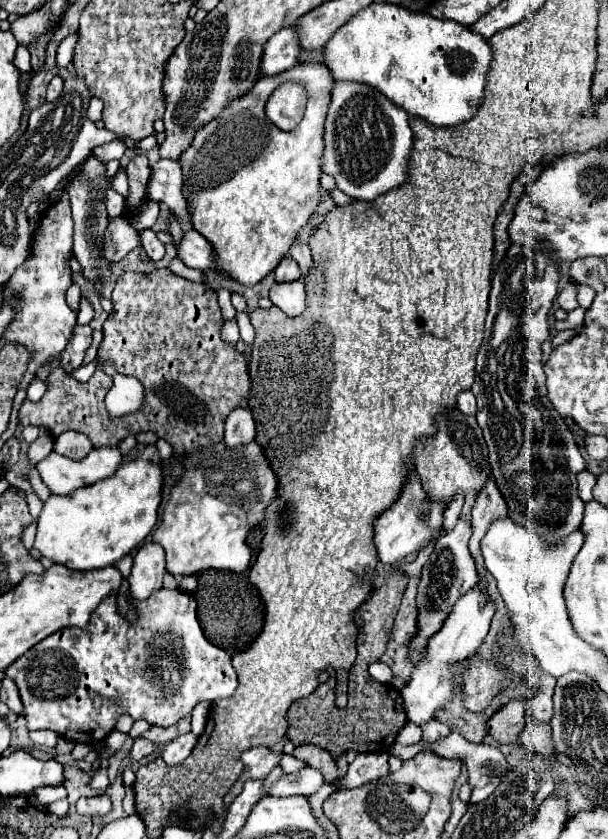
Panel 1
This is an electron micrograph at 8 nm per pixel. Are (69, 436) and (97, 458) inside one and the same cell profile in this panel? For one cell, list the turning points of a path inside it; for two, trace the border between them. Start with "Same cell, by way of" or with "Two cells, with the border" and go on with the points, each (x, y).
Two cells, with the border (54, 451), (64, 457), (81, 461), (93, 448)

